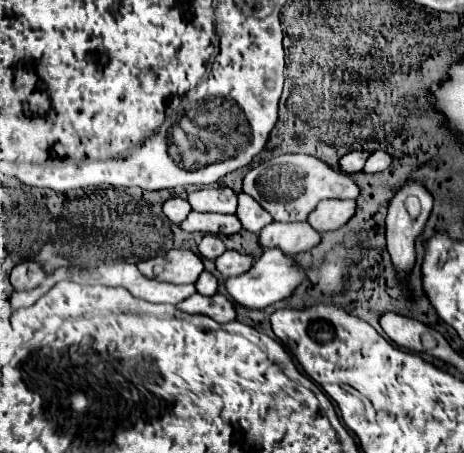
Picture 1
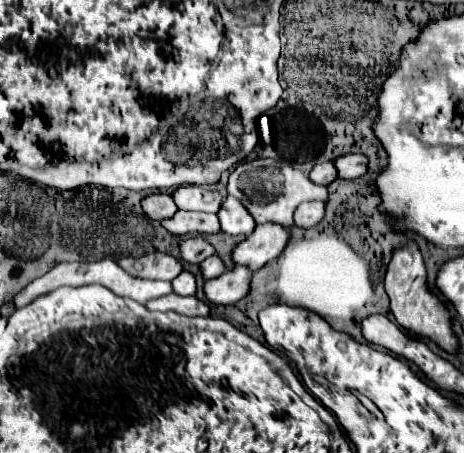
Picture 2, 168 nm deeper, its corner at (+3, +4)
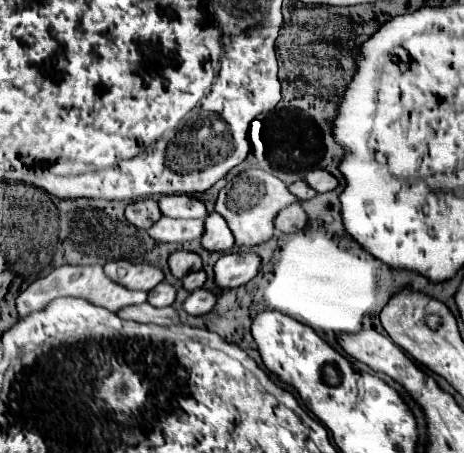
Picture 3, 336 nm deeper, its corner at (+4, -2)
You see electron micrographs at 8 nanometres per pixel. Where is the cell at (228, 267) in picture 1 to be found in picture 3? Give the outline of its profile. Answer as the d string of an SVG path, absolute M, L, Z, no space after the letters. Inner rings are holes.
M203 270L191 272L191 274L187 274L187 276L183 278L183 288L185 288L187 292L193 292L193 290L201 288L203 282L205 282L205 272L203 272Z

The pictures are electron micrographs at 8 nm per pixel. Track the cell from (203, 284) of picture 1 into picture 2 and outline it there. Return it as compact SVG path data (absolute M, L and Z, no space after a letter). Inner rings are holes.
M182 272L180 276L176 276L176 280L172 280L172 286L176 294L194 296L196 294L196 276L192 272Z

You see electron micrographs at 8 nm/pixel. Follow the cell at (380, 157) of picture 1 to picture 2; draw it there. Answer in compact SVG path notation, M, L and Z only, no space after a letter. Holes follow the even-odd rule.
M346 154L336 158L336 168L338 168L338 178L354 180L368 172L368 158L364 154Z

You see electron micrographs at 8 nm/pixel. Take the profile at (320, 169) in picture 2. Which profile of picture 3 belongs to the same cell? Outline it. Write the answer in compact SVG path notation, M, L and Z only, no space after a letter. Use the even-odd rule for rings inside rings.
M299 180L299 182L293 182L291 186L289 186L289 192L299 200L299 202L303 202L303 200L309 200L311 196L315 196L315 192L303 182L303 180Z

